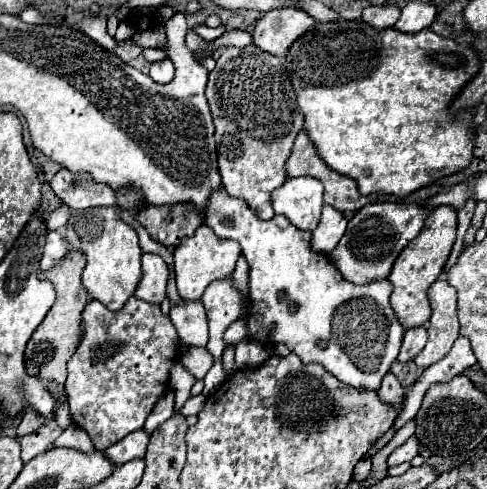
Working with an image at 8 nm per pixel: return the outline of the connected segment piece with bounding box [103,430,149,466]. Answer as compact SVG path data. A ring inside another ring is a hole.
M137 430L135 434L129 434L127 438L115 442L113 446L109 446L103 452L113 466L121 466L125 462L143 458L145 450L147 450L147 442L149 442L149 434L145 434L145 430Z

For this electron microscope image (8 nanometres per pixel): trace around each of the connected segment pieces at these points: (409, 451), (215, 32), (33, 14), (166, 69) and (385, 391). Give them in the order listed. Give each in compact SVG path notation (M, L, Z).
M411 436L403 446L395 448L387 460L387 466L397 466L401 462L411 462L413 456L417 456L417 450L419 450L419 442Z
M201 24L201 26L195 26L195 28L193 28L193 32L195 32L195 34L199 34L201 38L205 38L205 40L215 40L215 38L219 38L219 36L225 32L225 26L210 28Z
M27 6L27 8L23 8L17 16L23 18L25 22L29 22L29 24L45 24L45 22L41 20L41 14L39 14L39 10L37 10L35 6Z
M169 58L161 60L161 62L153 62L151 64L151 72L149 76L157 82L157 84L169 84L175 76L175 68L173 68L173 62Z
M387 372L381 380L381 386L379 386L379 392L377 392L385 402L389 404L401 404L401 396L403 396L403 390L401 390L401 384L399 380L395 378L393 372Z

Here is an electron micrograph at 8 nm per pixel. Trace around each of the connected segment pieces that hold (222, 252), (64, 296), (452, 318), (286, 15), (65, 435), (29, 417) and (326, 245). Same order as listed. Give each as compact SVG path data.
M201 224L197 228L197 232L193 236L185 238L173 252L173 256L175 256L175 278L177 278L179 294L185 300L201 300L205 288L213 280L221 280L233 272L239 254L241 254L241 250L239 250L237 242L227 242L227 240L215 236L207 224Z
M69 250L67 258L59 266L53 266L51 270L39 274L41 280L47 280L55 286L57 300L47 312L45 320L33 332L33 338L29 340L25 350L27 374L35 378L57 378L57 384L63 384L67 378L67 362L71 354L75 352L75 346L79 346L79 318L81 318L83 306L87 304L87 290L81 284L83 266L85 266L83 256L75 250Z
M437 280L429 288L429 300L433 306L433 316L427 324L429 342L415 358L415 364L419 368L427 368L435 364L441 356L445 356L459 336L455 288L449 286L445 280Z
M279 8L263 14L253 26L253 42L265 52L275 56L285 56L291 42L305 34L315 20L299 8Z
M71 425L63 431L61 436L55 441L56 447L71 447L83 453L92 453L95 447L89 435L76 425Z
M27 410L27 412L25 412L25 418L23 418L21 424L17 426L17 438L23 438L23 436L27 436L27 434L33 434L37 428L43 426L43 420L45 420L45 418L43 418L39 412Z
M325 204L319 226L315 228L315 232L311 232L311 248L315 252L329 254L345 234L345 228L347 228L347 218L343 216L343 212Z

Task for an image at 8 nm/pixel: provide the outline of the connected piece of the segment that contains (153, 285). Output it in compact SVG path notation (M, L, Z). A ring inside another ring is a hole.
M145 252L141 260L141 270L143 270L143 278L137 284L135 296L151 304L161 304L167 288L167 264L159 254Z

